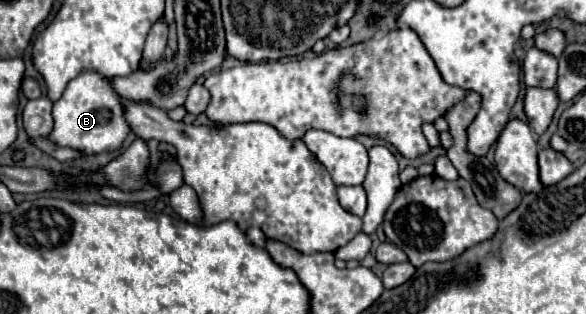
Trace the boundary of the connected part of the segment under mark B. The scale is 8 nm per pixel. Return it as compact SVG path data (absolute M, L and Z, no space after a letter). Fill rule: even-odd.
M90 70L82 72L80 76L68 82L62 98L52 104L54 128L48 138L58 146L78 150L86 156L100 154L100 152L114 152L122 146L124 138L130 132L130 126L124 120L122 102L124 100L110 88L106 76Z

